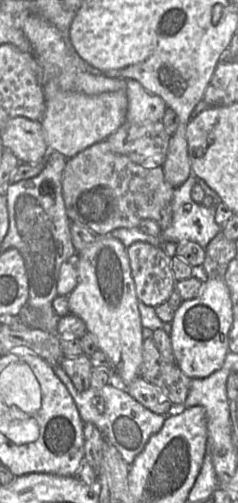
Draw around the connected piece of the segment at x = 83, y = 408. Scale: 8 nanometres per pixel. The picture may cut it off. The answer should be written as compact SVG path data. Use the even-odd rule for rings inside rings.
M61 364L52 367L73 397L82 421L94 424L106 440L116 447L128 465L131 465L143 451L150 437L161 430L166 415L156 414L144 407L127 392L126 388L106 384L102 388L89 387L79 392Z

